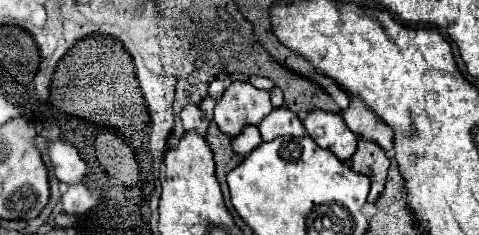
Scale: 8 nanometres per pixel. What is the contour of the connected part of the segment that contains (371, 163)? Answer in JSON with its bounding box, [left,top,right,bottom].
[351,138,389,202]

